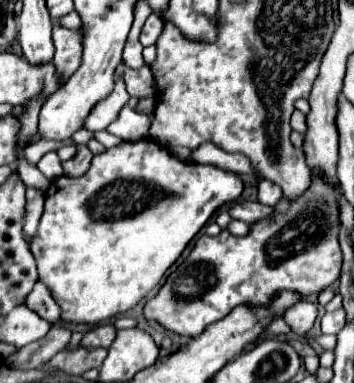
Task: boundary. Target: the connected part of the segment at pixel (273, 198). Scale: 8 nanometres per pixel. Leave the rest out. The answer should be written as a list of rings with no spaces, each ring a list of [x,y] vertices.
[[[259,181],[257,201],[269,207],[275,207],[281,201],[281,189],[277,189],[277,185],[273,185],[271,181]]]

